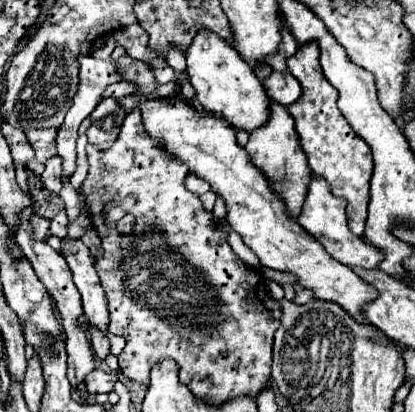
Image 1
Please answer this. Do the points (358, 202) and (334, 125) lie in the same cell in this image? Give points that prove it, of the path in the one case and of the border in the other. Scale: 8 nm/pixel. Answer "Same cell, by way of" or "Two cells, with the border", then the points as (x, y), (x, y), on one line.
Same cell, by way of (350, 191), (348, 160)

